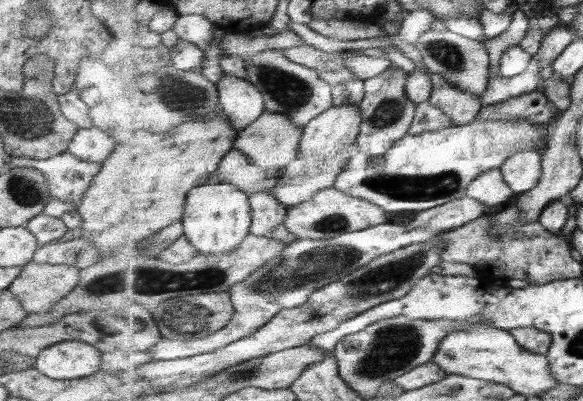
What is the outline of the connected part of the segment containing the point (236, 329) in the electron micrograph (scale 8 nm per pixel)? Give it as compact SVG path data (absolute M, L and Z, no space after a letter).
M467 195L443 206L416 212L417 217L412 222L381 224L357 232L343 233L329 240L300 238L291 243L283 254L276 256L261 270L254 272L251 278L234 285L231 293L236 313L229 326L222 328L217 334L210 334L201 340L191 340L191 342L162 340L153 349L150 349L150 352L154 358L160 361L213 353L246 336L255 334L256 330L278 317L283 309L303 306L310 301L311 295L316 293L316 290L353 274L378 256L393 253L419 242L427 242L429 239L437 237L438 234L465 226L482 216L495 213L502 207L504 205L494 207L483 204L480 200Z

